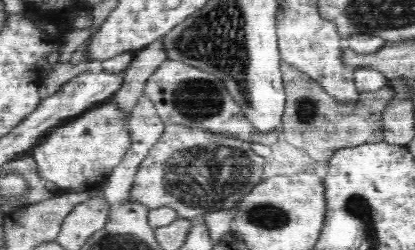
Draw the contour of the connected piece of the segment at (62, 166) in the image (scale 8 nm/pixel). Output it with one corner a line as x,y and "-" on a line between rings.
110,99
94,108
87,110
79,116
54,127
48,134
32,149
30,153
37,163
38,175
46,181
51,181
63,190
63,193
80,193
94,190
103,185
105,179
111,174
124,155
128,153
132,138
128,129
130,115
124,114
122,108

